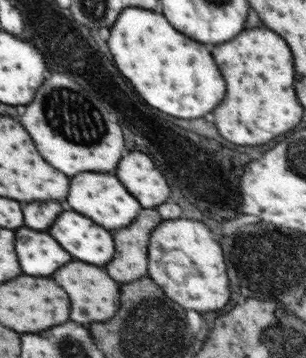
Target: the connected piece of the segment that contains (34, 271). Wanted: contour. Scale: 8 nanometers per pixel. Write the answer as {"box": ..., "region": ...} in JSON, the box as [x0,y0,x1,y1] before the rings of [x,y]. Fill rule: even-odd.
{"box":[17,226,71,276],"region":[[[23,226],[17,230],[17,234],[27,238],[27,244],[17,244],[17,254],[21,254],[21,262],[25,262],[25,274],[29,276],[49,276],[71,260],[71,256],[45,232]]]}

